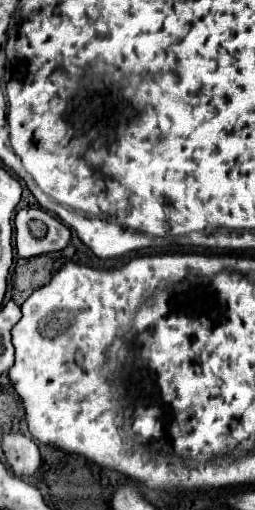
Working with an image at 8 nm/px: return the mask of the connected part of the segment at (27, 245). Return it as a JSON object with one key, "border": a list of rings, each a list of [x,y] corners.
{"border":[[[24,208],[16,214],[16,250],[20,258],[32,258],[62,250],[70,240],[70,228],[40,208]]]}

